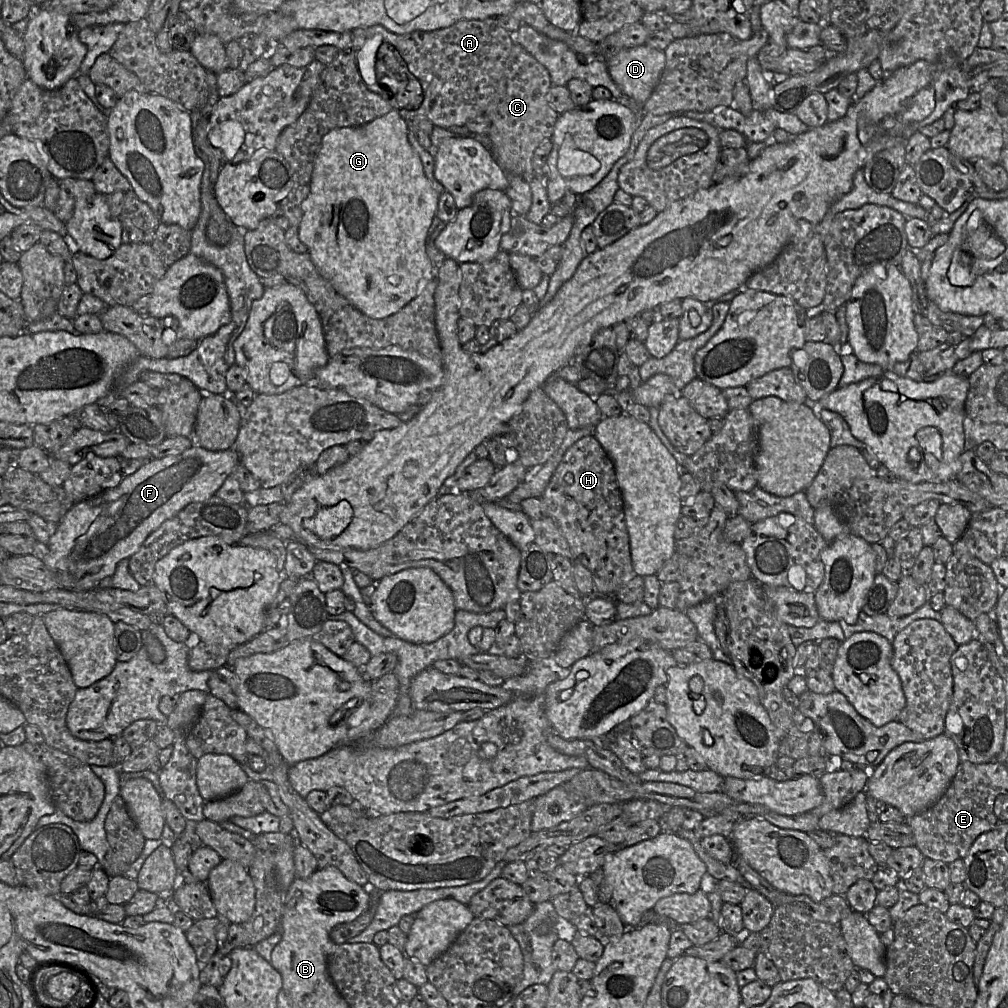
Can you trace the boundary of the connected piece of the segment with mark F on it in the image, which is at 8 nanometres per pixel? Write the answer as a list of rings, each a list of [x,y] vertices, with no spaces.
[[[194,444],[192,447],[185,450],[179,455],[171,455],[161,459],[147,460],[147,462],[142,465],[136,472],[131,475],[125,476],[118,486],[106,490],[93,498],[75,503],[75,505],[66,513],[63,519],[59,522],[57,531],[50,538],[50,541],[47,545],[49,548],[49,553],[44,558],[43,563],[53,571],[68,573],[76,579],[76,590],[68,591],[91,591],[96,589],[99,586],[100,581],[106,577],[112,576],[116,571],[118,563],[123,559],[129,559],[133,554],[135,554],[140,549],[145,540],[148,538],[148,536],[152,532],[157,530],[162,525],[162,523],[164,523],[168,519],[173,518],[187,505],[195,502],[204,501],[216,495],[217,491],[223,485],[226,478],[232,474],[234,468],[239,463],[239,455],[234,448],[229,448],[222,451],[210,451],[200,447],[197,444]]]

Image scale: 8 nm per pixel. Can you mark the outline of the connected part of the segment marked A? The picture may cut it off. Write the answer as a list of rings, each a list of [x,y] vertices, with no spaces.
[[[496,18],[462,20],[446,28],[402,35],[392,33],[381,25],[355,28],[351,34],[350,49],[355,54],[359,73],[366,86],[377,83],[388,95],[388,101],[392,94],[398,109],[417,111],[417,116],[425,116],[434,126],[442,128],[463,126],[468,120],[485,115],[513,45],[511,33],[500,26]]]

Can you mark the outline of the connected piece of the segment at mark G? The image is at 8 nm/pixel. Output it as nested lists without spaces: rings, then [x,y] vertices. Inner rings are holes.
[[[396,110],[377,117],[361,126],[340,127],[330,130],[323,136],[311,177],[310,191],[301,203],[302,218],[298,228],[300,241],[308,248],[310,258],[318,273],[347,299],[355,308],[373,319],[383,319],[397,313],[414,299],[432,279],[436,279],[436,268],[426,253],[429,227],[436,216],[439,193],[432,187],[426,177],[419,154],[410,145],[407,135],[408,127]]]

